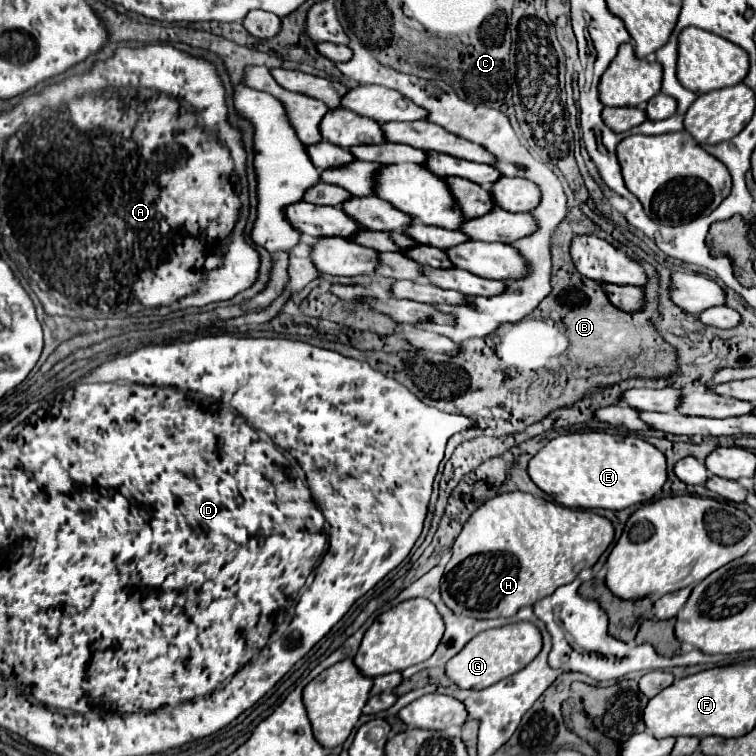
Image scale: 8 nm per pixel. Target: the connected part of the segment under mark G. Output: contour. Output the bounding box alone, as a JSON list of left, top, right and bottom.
[446,622,542,688]

